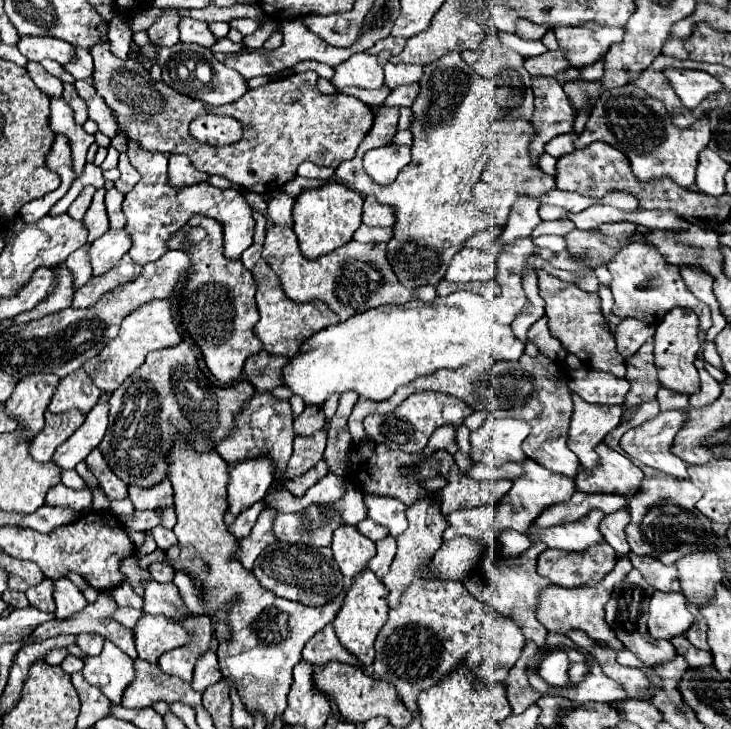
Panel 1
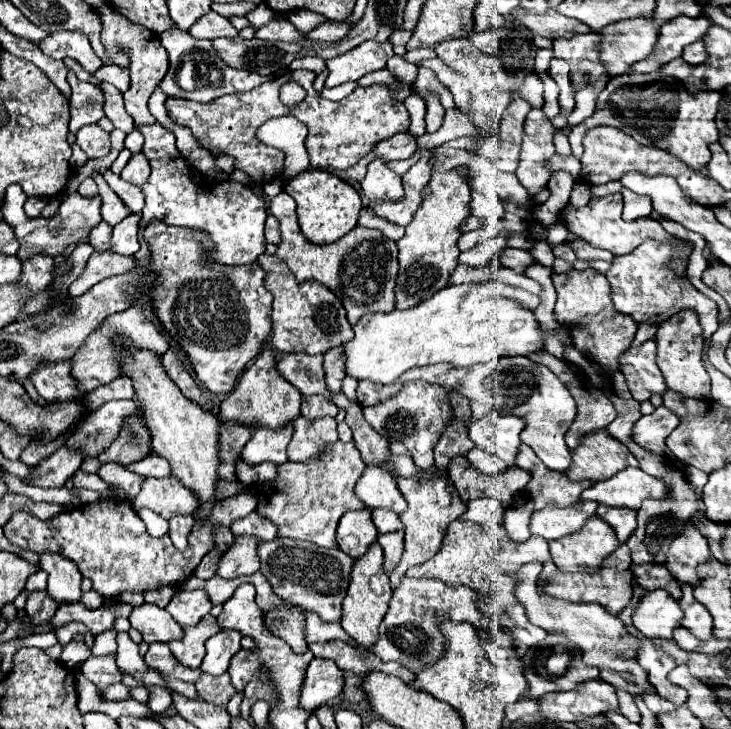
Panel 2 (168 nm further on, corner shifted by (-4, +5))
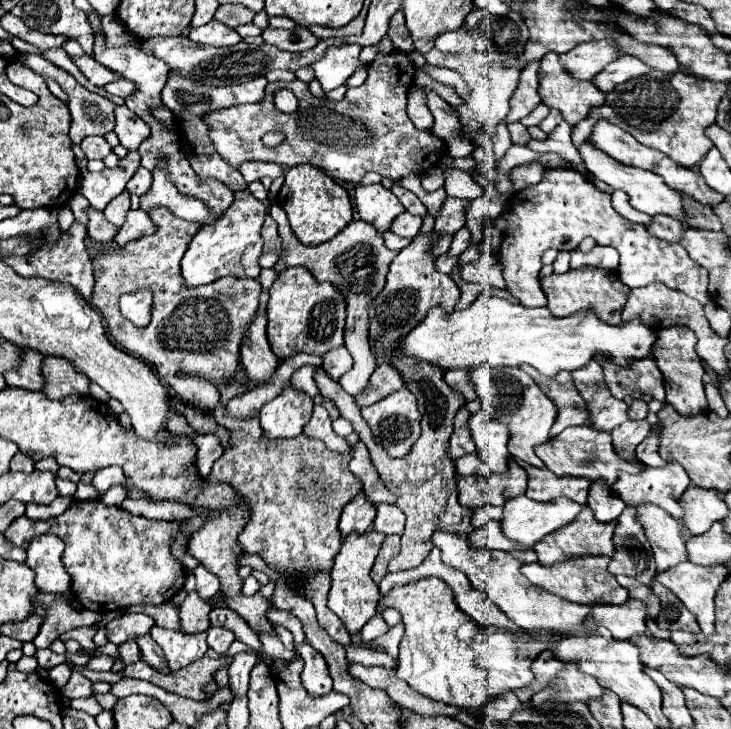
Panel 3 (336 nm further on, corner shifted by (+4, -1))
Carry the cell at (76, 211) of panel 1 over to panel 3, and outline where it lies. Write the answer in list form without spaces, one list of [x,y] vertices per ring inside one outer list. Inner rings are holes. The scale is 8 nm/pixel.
[[[76,193],[69,202],[69,206],[74,214],[75,220],[84,225],[88,224],[87,210],[89,208],[89,202],[87,199],[79,193]]]

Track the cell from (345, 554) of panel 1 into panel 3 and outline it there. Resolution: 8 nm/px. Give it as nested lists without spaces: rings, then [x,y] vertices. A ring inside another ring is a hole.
[[[359,493],[349,505],[345,505],[341,519],[339,519],[339,531],[341,537],[347,537],[351,533],[363,535],[373,527],[373,517],[375,517],[375,507],[365,501],[365,495]]]

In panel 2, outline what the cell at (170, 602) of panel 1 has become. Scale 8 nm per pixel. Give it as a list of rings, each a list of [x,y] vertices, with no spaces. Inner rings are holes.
[[[177,591],[173,601],[165,607],[171,617],[181,625],[197,625],[209,611],[213,603],[205,591]]]

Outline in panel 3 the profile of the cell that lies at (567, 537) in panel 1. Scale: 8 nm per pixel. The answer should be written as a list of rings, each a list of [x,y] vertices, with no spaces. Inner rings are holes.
[[[521,495],[521,497],[515,497],[515,499],[511,499],[503,505],[503,519],[501,519],[503,533],[513,541],[519,541],[519,543],[525,543],[525,545],[533,547],[545,535],[569,525],[581,509],[583,509],[583,505],[577,505],[575,501],[569,501],[565,497],[549,501],[549,503],[541,503],[541,501],[533,501],[529,497]]]

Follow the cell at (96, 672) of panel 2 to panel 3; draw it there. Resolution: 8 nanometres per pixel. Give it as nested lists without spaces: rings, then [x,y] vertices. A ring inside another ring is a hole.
[[[79,671],[71,673],[71,679],[67,681],[67,685],[61,689],[65,697],[69,699],[77,699],[77,697],[89,697],[93,695],[93,683]]]

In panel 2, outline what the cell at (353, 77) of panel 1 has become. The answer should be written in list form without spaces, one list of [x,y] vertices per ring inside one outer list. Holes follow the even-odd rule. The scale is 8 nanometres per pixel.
[[[363,41],[355,49],[327,61],[329,77],[325,81],[325,87],[337,87],[347,81],[357,81],[359,77],[371,71],[385,69],[391,57],[393,57],[393,45],[389,41],[385,43]]]

